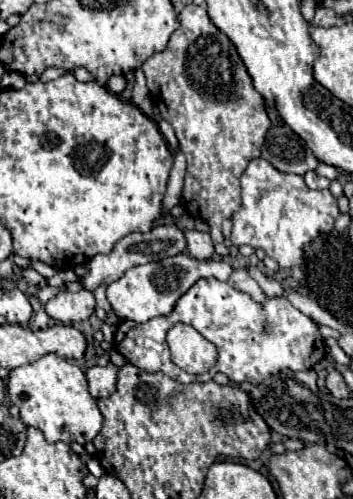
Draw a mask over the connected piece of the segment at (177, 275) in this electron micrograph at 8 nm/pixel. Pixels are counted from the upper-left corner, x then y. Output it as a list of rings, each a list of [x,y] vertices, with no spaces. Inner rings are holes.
[[[176,255],[168,257],[164,261],[156,263],[146,263],[132,267],[130,271],[124,273],[122,279],[114,281],[106,289],[106,297],[116,311],[120,319],[130,319],[134,323],[144,323],[152,317],[164,315],[172,311],[172,305],[202,277],[216,277],[220,281],[228,281],[232,275],[232,267],[226,265],[224,261],[198,261],[186,255]]]

